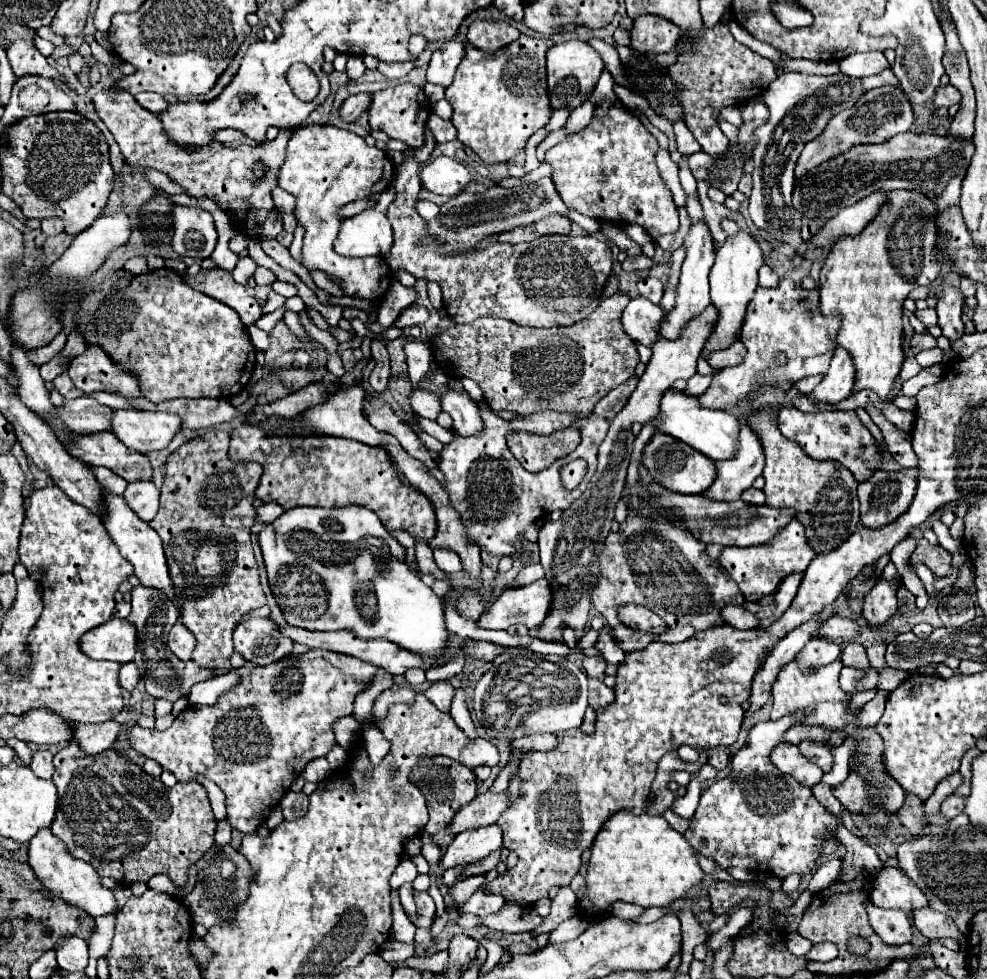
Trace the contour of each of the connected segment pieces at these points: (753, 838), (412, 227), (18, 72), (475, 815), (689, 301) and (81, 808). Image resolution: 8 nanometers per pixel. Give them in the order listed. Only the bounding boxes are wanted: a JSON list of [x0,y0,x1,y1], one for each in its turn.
[[685,713,841,879],[387,149,613,327],[7,35,59,81],[447,793,509,835],[659,223,715,339],[51,743,217,887]]

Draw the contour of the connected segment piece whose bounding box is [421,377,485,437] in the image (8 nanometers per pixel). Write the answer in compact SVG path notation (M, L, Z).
M427 377L421 381L421 389L427 391L435 391L441 397L443 403L443 411L451 415L453 423L453 431L461 437L465 435L475 435L479 431L485 429L483 419L479 417L479 409L477 405L467 397L467 393L457 393L453 389L449 389L447 385L437 385L431 383Z

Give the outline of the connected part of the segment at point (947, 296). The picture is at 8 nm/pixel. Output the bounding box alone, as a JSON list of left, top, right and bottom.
[937,287,965,341]

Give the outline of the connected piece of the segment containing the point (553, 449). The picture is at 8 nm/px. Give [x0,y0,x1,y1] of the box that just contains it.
[507,429,579,473]

